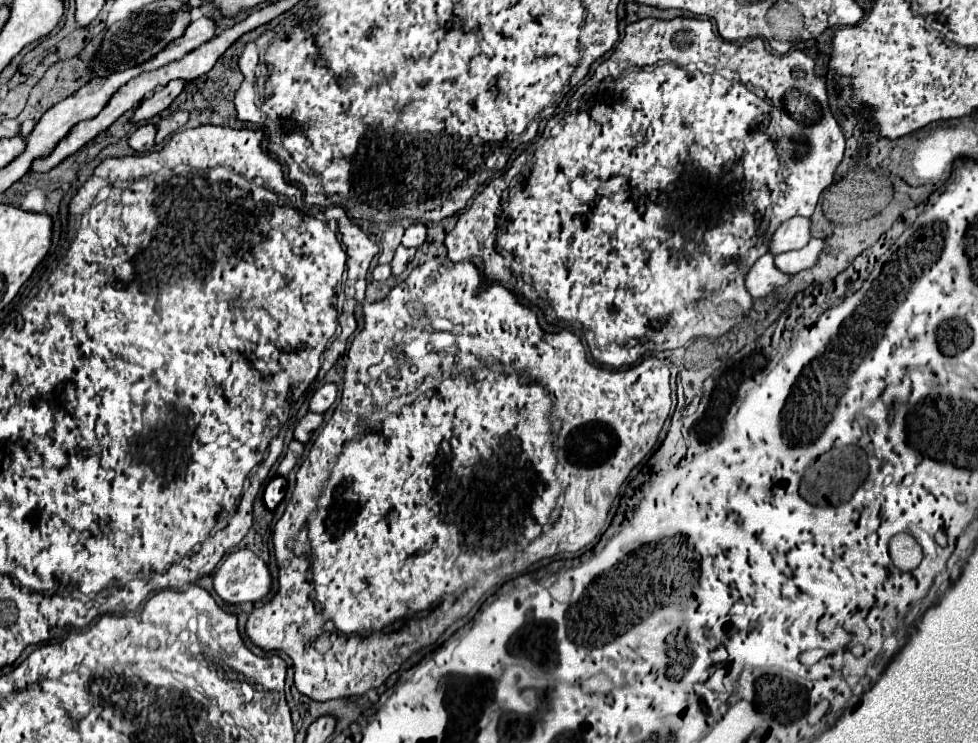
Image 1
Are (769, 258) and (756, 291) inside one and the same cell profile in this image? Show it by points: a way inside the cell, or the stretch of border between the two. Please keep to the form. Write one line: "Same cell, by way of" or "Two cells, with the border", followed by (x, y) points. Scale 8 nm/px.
Same cell, by way of (763, 275)

